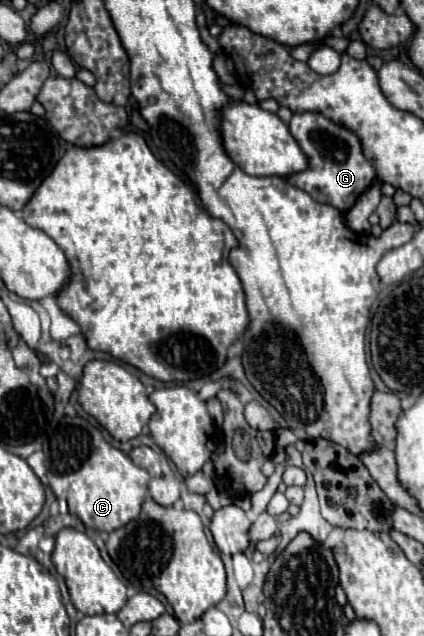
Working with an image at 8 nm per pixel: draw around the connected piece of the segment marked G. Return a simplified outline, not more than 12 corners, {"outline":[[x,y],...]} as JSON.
{"outline":[[317,112],[289,132],[309,174],[285,180],[341,212],[375,182],[359,138]]}

